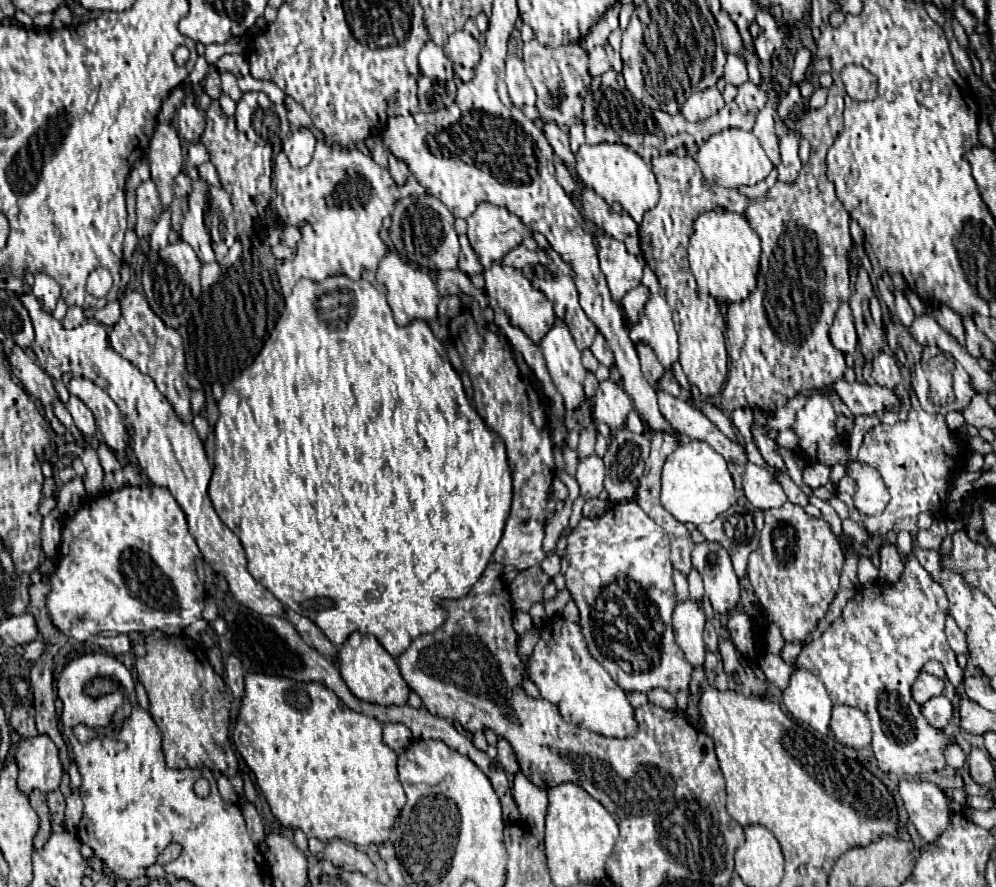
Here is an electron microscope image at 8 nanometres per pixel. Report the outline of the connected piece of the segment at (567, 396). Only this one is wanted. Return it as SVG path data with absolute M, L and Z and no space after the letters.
M557 322L541 340L541 352L547 362L549 376L565 400L567 410L579 410L585 404L583 380L585 366L565 324Z

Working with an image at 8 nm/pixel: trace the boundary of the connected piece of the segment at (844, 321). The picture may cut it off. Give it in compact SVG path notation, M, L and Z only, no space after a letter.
M843 302L837 310L837 316L829 328L829 338L835 348L839 348L843 354L855 352L858 345L858 336L855 334L855 324L851 316L851 308L847 302Z

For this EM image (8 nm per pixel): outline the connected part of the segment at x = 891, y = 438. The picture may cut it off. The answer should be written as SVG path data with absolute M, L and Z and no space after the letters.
M913 400L913 410L909 412L907 422L897 422L895 426L879 424L871 428L863 438L863 444L859 448L857 460L861 464L873 466L881 476L883 482L891 494L889 504L885 506L881 516L863 516L855 506L853 506L853 494L855 494L855 484L851 484L851 476L843 476L837 484L837 498L845 502L849 508L849 518L851 520L863 520L867 532L871 536L885 536L889 530L901 532L909 530L913 536L919 532L917 528L917 516L921 512L933 512L935 516L941 516L943 510L947 508L947 492L951 484L951 474L963 466L967 460L969 450L965 450L965 442L953 434L945 418L941 414L927 414L917 400Z

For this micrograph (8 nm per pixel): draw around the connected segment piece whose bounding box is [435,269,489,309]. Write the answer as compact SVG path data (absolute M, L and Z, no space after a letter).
M459 269L445 270L437 274L437 288L441 296L451 296L451 294L464 294L472 296L478 301L481 308L486 308L489 304L486 293L477 289L468 276L463 274Z

